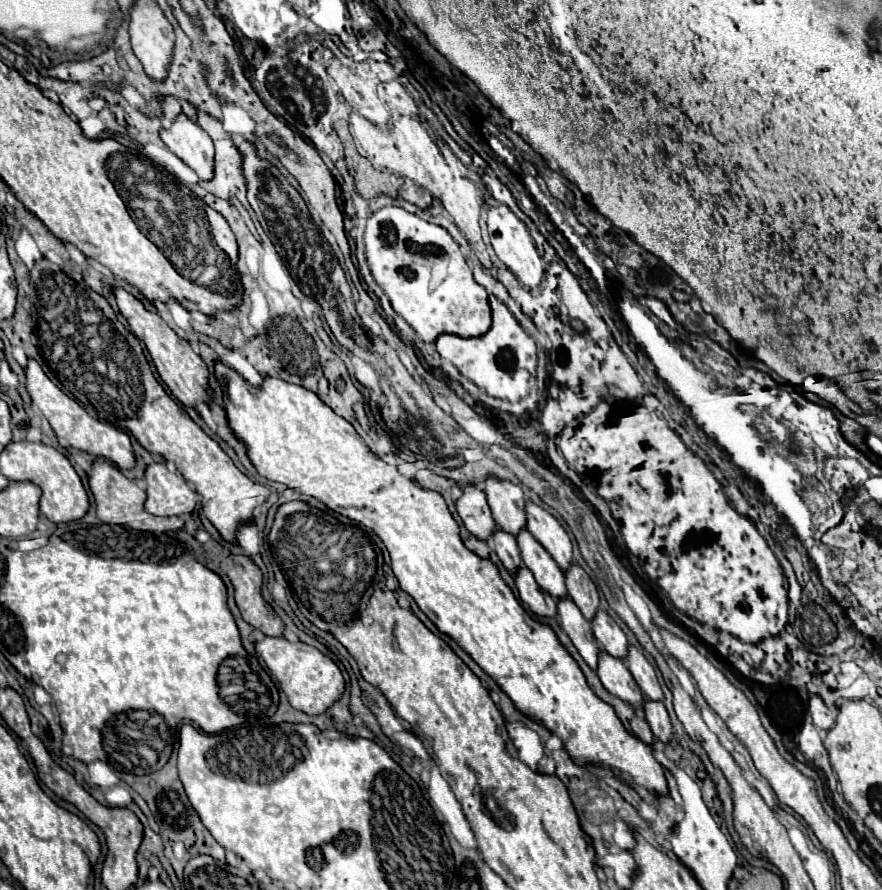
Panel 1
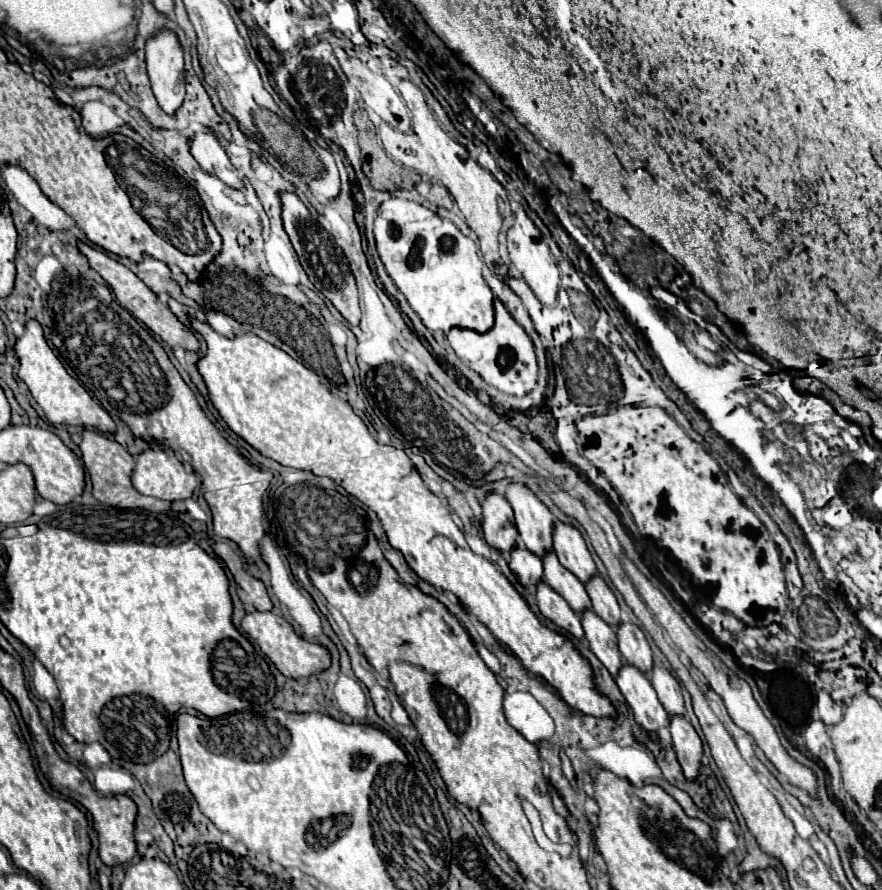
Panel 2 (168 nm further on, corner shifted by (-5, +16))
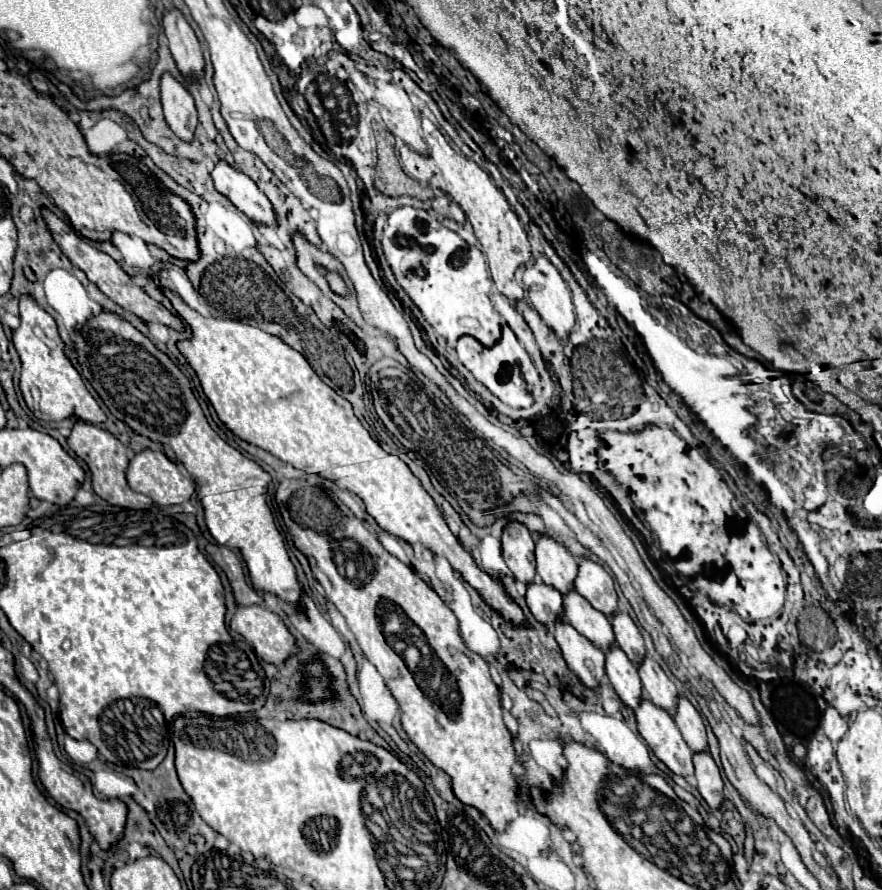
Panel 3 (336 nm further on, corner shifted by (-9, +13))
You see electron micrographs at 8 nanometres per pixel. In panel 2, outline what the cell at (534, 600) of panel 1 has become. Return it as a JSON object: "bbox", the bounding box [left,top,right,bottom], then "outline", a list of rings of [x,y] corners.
{"bbox":[536,580,584,640],"outline":[[[540,580],[540,584],[536,584],[536,602],[540,612],[554,620],[560,628],[568,630],[572,636],[584,640],[584,630],[580,624],[580,616],[576,612],[572,612],[572,608],[568,608],[568,602],[552,588],[548,588],[548,584],[544,584],[544,580]]]}

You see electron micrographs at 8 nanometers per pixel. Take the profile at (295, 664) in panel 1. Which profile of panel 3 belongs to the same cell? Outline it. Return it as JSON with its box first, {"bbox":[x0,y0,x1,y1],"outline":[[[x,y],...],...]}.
{"bbox":[230,605,296,665],"outline":[[[240,605],[230,619],[230,629],[238,631],[266,663],[282,665],[292,653],[296,653],[294,637],[284,621],[262,605]]]}

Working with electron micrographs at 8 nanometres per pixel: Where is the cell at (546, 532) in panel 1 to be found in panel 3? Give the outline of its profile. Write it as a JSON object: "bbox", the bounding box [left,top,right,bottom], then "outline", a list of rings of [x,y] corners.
{"bbox":[576,557,618,619],"outline":[[[586,557],[578,559],[578,579],[576,591],[608,619],[618,611],[618,595],[614,589],[614,579],[594,561]]]}

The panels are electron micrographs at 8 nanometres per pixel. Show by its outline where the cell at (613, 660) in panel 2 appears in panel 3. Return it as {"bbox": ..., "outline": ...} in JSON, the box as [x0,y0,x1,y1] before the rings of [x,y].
{"bbox":[606,647,644,709],"outline":[[[612,647],[610,651],[606,651],[606,675],[622,703],[630,709],[636,709],[640,705],[640,699],[644,699],[642,681],[638,675],[638,667],[624,655],[620,647]]]}

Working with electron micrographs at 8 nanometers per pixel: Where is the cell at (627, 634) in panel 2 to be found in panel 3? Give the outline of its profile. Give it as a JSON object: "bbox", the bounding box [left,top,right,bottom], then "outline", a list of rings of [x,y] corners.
{"bbox":[640,657,678,715],"outline":[[[646,657],[640,667],[640,679],[644,685],[644,693],[646,697],[656,703],[656,707],[668,711],[670,715],[676,713],[676,699],[678,699],[678,689],[676,685],[666,677],[666,673],[662,671],[662,667],[652,661],[650,657]]]}

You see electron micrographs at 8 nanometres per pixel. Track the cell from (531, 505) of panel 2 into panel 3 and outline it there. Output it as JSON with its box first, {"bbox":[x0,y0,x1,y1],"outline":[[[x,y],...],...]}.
{"bbox":[536,537,576,595],"outline":[[[540,537],[536,541],[536,571],[546,585],[566,595],[574,589],[576,567],[576,559],[564,545],[556,543],[550,537]]]}

